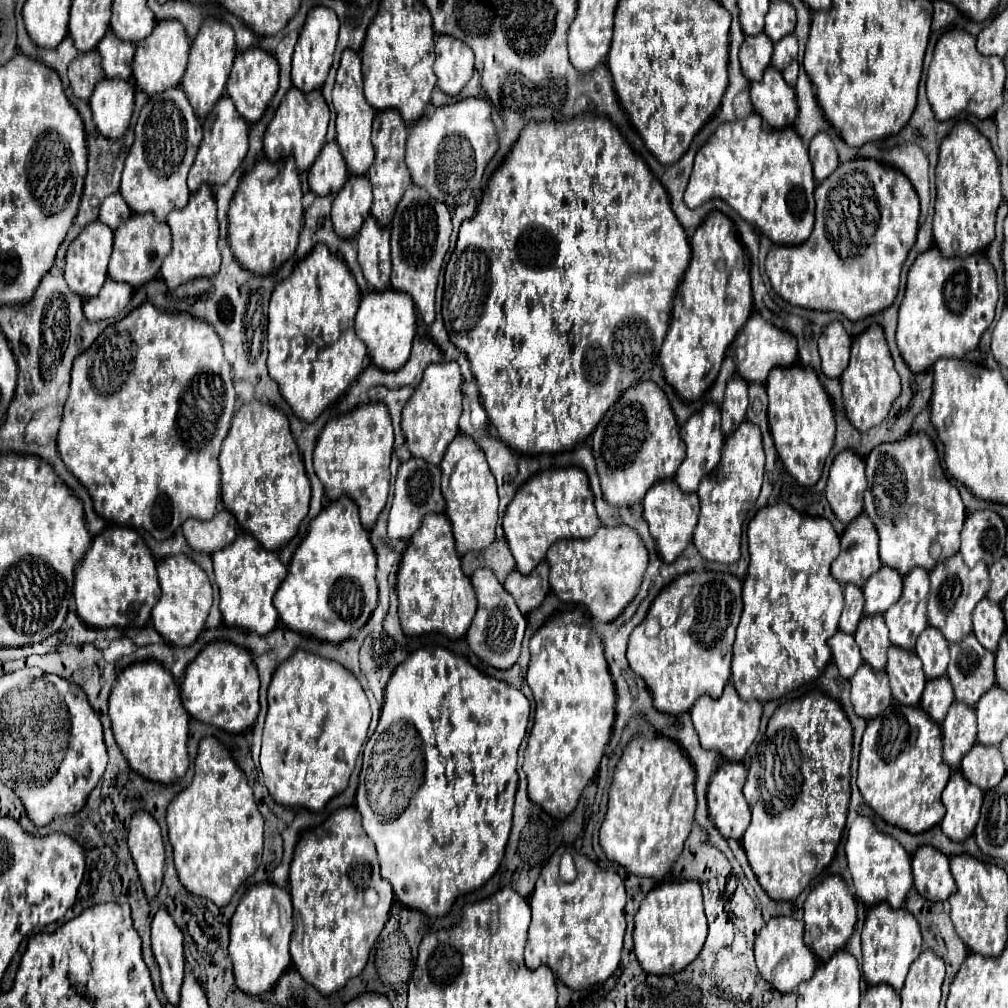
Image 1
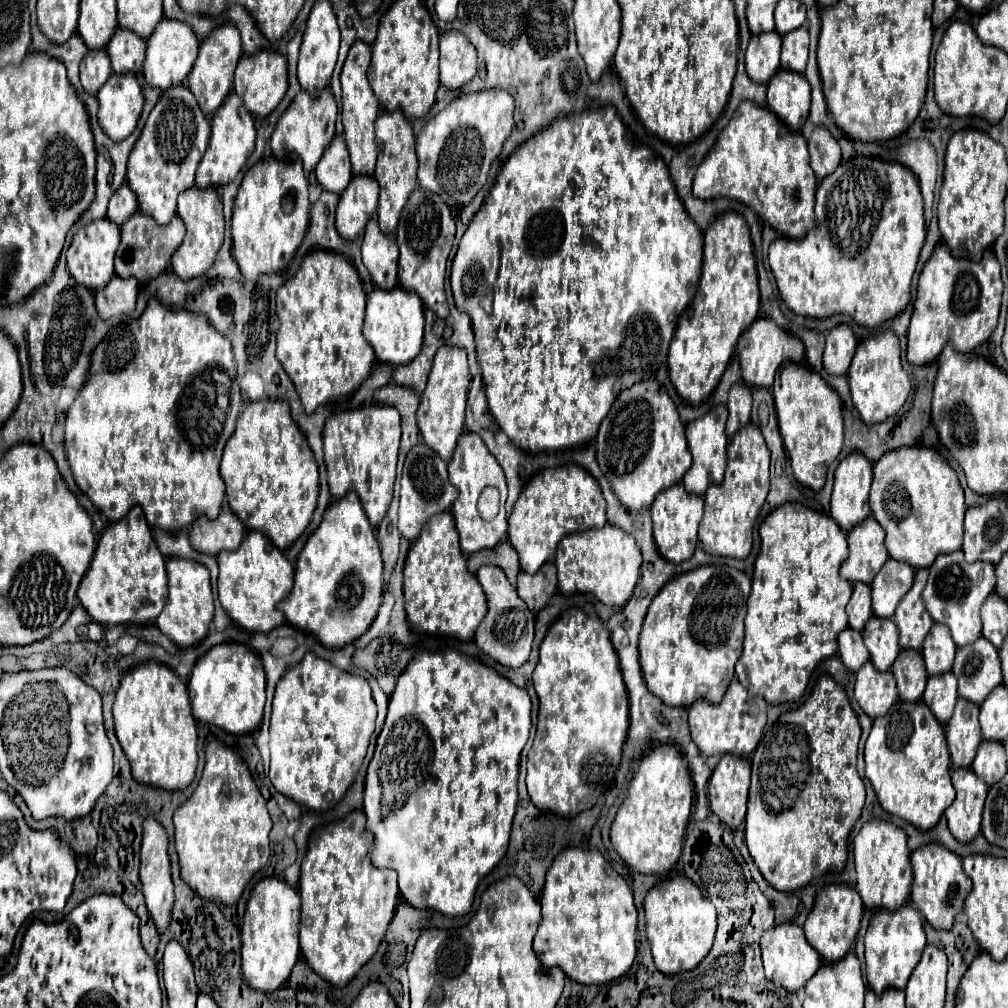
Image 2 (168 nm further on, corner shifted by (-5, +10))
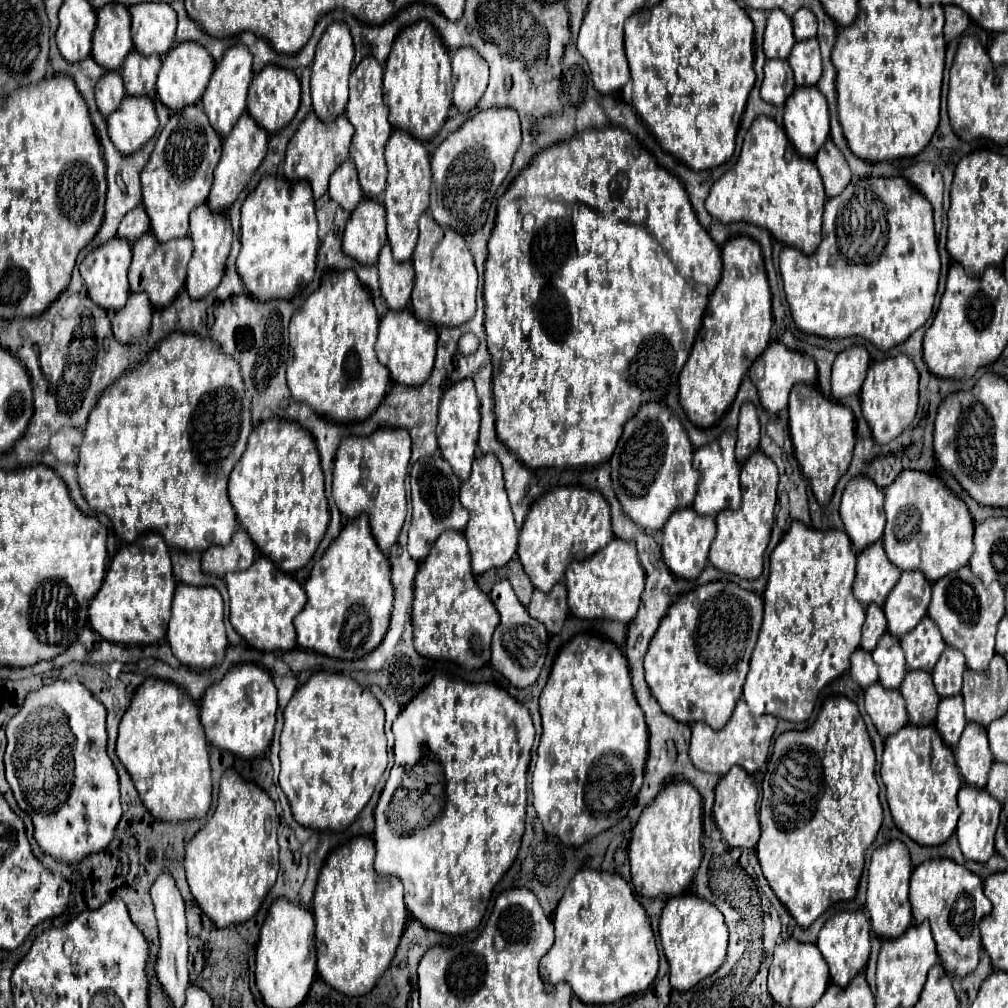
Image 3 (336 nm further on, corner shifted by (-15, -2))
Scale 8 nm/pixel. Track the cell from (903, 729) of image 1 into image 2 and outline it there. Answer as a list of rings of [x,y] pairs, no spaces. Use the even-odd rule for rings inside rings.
[[[894,702],[886,716],[872,724],[872,732],[864,748],[866,778],[870,780],[880,806],[910,822],[920,830],[936,826],[944,810],[954,802],[950,782],[950,754],[942,724],[922,702]]]

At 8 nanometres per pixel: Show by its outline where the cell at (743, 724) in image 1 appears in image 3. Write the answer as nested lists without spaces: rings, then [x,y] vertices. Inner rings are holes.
[[[738,700],[732,718],[722,730],[712,730],[704,722],[692,724],[692,740],[690,740],[690,750],[688,750],[690,760],[696,768],[700,768],[702,772],[710,772],[710,774],[724,776],[734,764],[742,766],[748,774],[754,774],[768,758],[768,748],[770,748],[774,728],[776,728],[774,716],[756,718],[750,714],[746,702]]]

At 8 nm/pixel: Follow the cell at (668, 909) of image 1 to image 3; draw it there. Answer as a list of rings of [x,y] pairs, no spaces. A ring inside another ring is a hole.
[[[682,894],[672,896],[662,910],[660,940],[670,964],[670,984],[678,992],[686,992],[694,988],[700,980],[712,976],[724,964],[728,946],[728,928],[724,916],[714,904],[694,894]]]

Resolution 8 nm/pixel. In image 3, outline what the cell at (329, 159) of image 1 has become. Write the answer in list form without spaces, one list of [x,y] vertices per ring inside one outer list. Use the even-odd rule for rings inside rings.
[[[346,160],[330,178],[328,194],[334,202],[338,202],[346,212],[354,212],[358,202],[362,200],[362,188],[358,184],[356,168],[350,160]]]

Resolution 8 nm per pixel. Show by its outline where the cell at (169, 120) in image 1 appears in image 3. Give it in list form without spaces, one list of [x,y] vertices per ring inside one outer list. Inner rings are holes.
[[[200,104],[194,106],[186,106],[178,112],[174,112],[168,120],[168,124],[164,126],[154,152],[148,160],[148,164],[142,170],[142,196],[144,196],[144,208],[150,216],[152,222],[152,234],[160,240],[160,242],[168,242],[168,240],[176,240],[176,238],[184,238],[188,234],[188,214],[192,208],[196,208],[198,204],[204,204],[208,198],[208,192],[212,188],[212,180],[214,180],[214,168],[220,160],[220,136],[212,130],[204,108]]]

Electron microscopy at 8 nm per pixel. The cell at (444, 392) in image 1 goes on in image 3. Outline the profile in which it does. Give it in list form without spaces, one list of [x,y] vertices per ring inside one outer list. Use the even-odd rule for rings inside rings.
[[[464,378],[456,382],[452,388],[448,388],[440,402],[440,414],[438,414],[438,446],[442,450],[444,460],[452,466],[456,476],[460,480],[468,480],[472,460],[476,458],[476,444],[478,444],[478,428],[480,428],[480,404],[474,390],[474,382],[470,378]]]

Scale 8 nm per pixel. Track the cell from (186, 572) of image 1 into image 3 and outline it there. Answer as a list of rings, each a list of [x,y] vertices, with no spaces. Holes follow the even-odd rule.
[[[178,584],[172,600],[172,616],[168,624],[168,644],[172,654],[188,668],[208,670],[224,660],[228,648],[226,628],[224,628],[224,606],[222,596],[216,588],[196,588],[188,584]]]

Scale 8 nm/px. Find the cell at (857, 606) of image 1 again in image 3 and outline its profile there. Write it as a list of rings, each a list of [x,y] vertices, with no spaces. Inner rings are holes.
[[[870,604],[866,608],[866,622],[862,626],[862,648],[872,652],[876,648],[876,642],[886,632],[886,616],[884,610],[876,604]]]

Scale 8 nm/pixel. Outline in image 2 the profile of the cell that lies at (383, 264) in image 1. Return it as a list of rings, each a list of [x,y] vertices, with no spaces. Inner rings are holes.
[[[372,216],[364,230],[362,262],[368,268],[372,280],[382,288],[390,290],[398,284],[398,244],[394,234],[382,234],[378,218]]]

